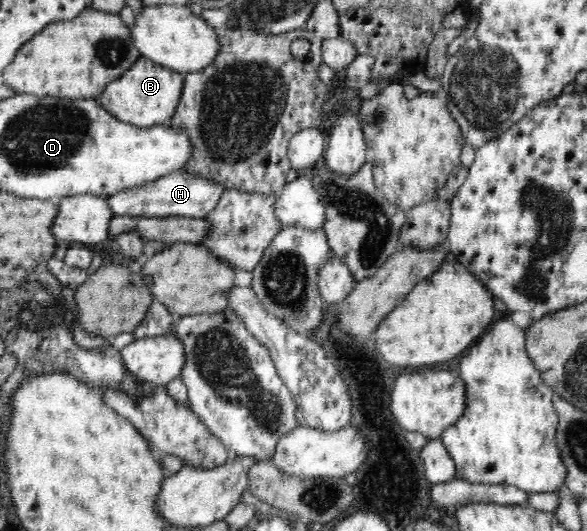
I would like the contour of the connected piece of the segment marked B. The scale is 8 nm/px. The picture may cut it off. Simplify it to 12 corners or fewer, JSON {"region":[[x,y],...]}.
{"region":[[141,57],[98,101],[121,122],[171,120],[184,77]]}

